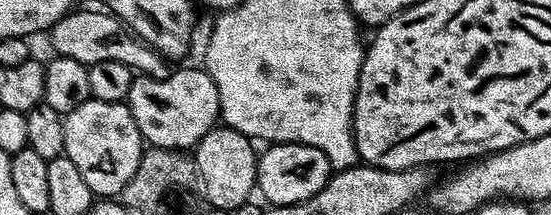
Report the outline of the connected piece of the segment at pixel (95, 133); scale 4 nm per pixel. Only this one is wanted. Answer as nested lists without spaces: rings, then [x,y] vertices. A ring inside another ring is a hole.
[[[91,97],[86,104],[82,104],[82,108],[74,108],[74,112],[66,115],[64,131],[64,154],[74,160],[78,172],[82,172],[86,184],[90,184],[93,195],[119,195],[134,176],[142,153],[140,130],[134,124],[134,116],[127,105]]]

